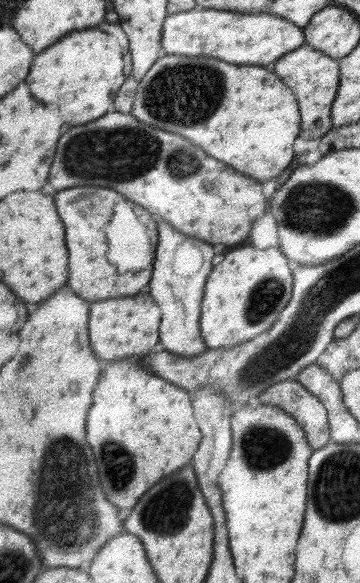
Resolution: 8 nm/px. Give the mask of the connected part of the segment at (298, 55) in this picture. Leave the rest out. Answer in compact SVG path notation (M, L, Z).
M302 44L296 50L282 54L274 61L273 73L292 91L299 110L299 129L297 136L304 140L320 138L331 126L330 106L335 100L339 86L337 59L330 58L312 47Z

